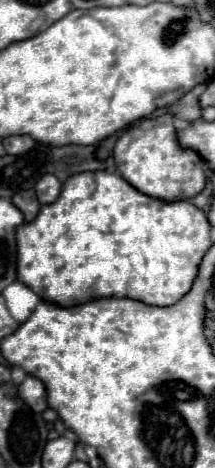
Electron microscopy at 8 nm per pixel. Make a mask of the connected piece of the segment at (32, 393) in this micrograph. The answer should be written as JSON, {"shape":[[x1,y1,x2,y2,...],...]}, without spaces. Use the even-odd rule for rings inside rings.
{"shape":[[27,377,21,385,21,397,25,397,25,403,37,411,37,413,43,413,47,409,47,395,45,395,45,385,37,379,37,377]]}

